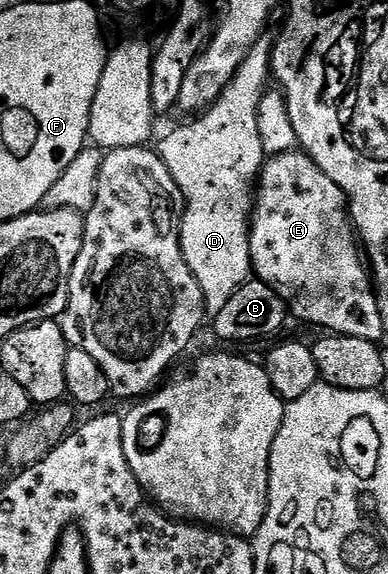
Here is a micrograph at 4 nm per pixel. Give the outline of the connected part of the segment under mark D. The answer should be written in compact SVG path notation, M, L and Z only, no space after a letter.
M272 39L257 40L219 99L200 113L194 124L167 133L159 147L160 158L181 191L183 258L203 290L209 310L227 306L227 298L251 279L249 226L255 185L267 159L259 138L259 102L267 91L265 83L271 80L273 46Z

